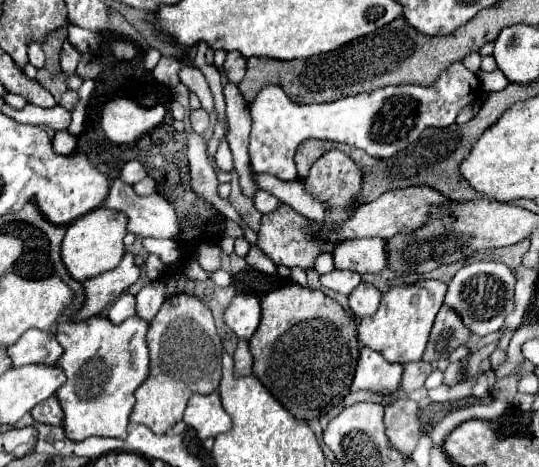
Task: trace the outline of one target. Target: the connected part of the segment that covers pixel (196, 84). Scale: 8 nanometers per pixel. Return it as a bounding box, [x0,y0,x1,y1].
[178,64,214,112]

